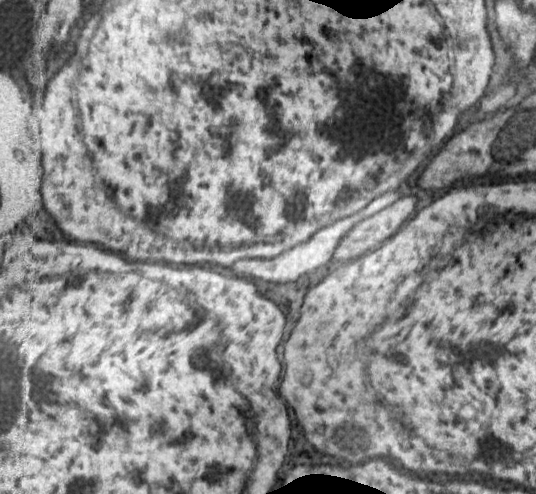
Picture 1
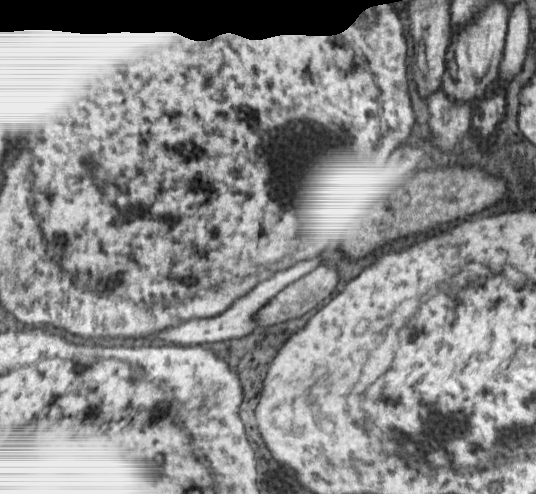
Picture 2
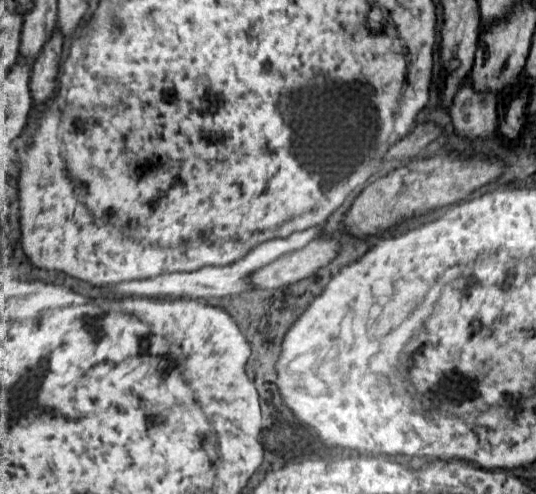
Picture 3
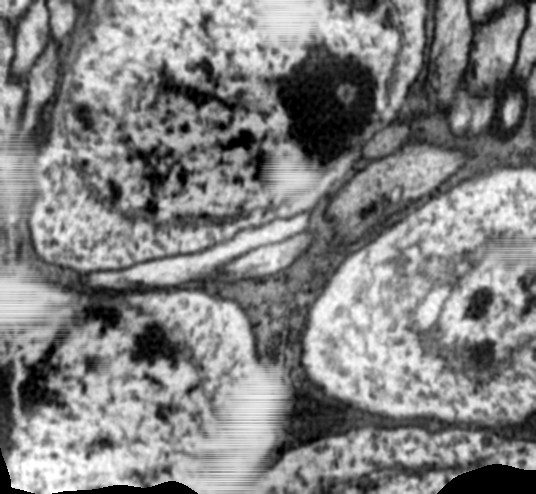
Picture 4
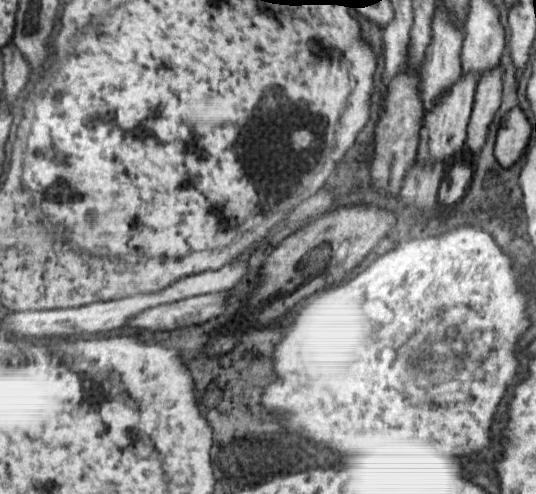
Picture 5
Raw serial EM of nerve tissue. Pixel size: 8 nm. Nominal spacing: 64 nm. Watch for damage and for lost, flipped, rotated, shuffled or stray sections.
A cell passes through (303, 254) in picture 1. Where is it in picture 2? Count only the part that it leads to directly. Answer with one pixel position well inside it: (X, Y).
(240, 319)

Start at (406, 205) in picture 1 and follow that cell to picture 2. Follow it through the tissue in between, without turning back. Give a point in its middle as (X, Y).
(306, 294)

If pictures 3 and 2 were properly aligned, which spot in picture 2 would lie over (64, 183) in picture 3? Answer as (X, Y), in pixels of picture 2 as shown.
(43, 240)

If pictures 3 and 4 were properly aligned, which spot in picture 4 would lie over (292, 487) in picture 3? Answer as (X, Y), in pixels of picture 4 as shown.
(309, 466)

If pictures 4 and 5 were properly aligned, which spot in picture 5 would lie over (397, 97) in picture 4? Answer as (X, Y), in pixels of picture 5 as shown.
(350, 145)

